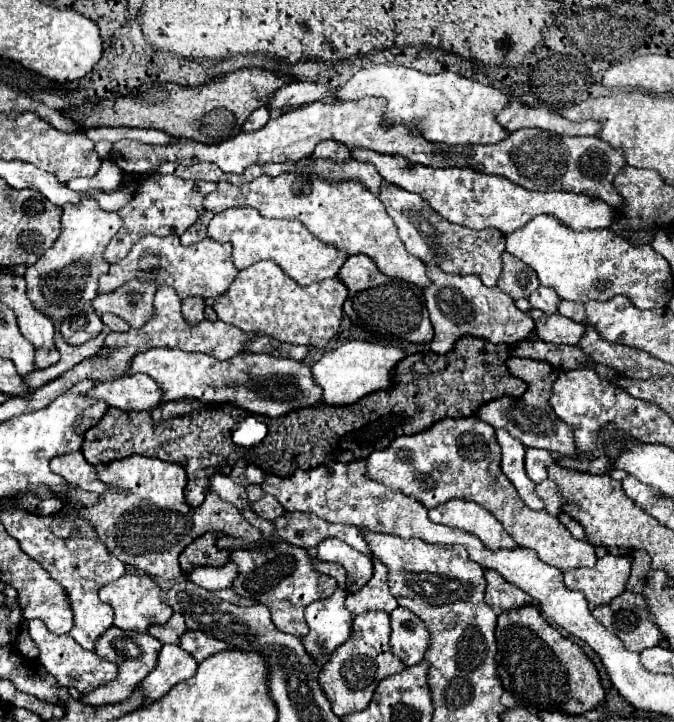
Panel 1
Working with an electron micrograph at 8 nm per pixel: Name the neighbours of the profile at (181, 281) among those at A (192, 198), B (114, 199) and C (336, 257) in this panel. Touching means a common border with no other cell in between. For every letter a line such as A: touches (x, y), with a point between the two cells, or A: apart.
A: touches (158, 236)
B: apart
C: touches (232, 249)

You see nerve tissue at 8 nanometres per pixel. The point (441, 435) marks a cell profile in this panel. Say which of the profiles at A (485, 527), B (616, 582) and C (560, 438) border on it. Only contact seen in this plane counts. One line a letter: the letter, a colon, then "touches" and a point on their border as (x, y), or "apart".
A: touches (486, 510)
B: touches (582, 567)
C: touches (485, 421)

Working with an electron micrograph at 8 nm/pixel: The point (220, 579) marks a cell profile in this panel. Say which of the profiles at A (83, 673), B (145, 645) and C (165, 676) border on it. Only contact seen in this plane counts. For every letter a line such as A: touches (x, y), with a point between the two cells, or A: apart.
A: apart
B: apart
C: apart

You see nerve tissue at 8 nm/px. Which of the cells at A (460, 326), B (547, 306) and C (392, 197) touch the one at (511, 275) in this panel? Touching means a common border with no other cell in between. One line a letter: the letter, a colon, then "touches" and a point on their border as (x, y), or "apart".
A: touches (505, 292)
B: touches (533, 291)
C: touches (501, 268)

